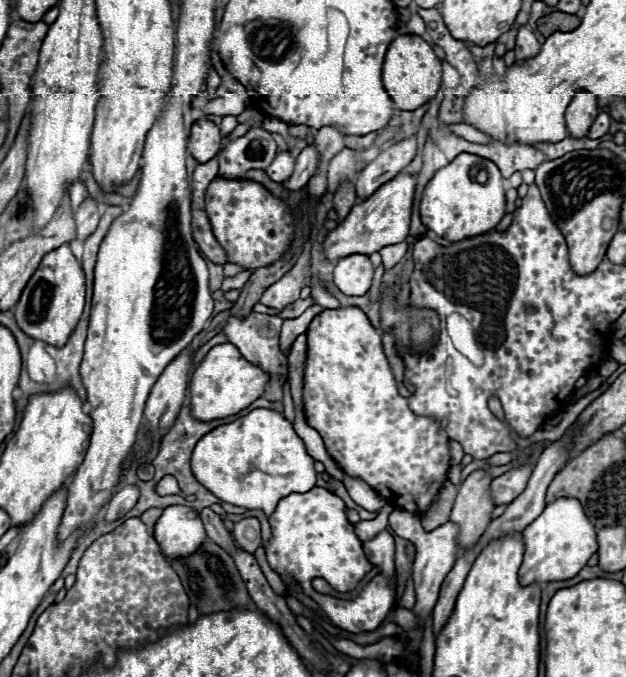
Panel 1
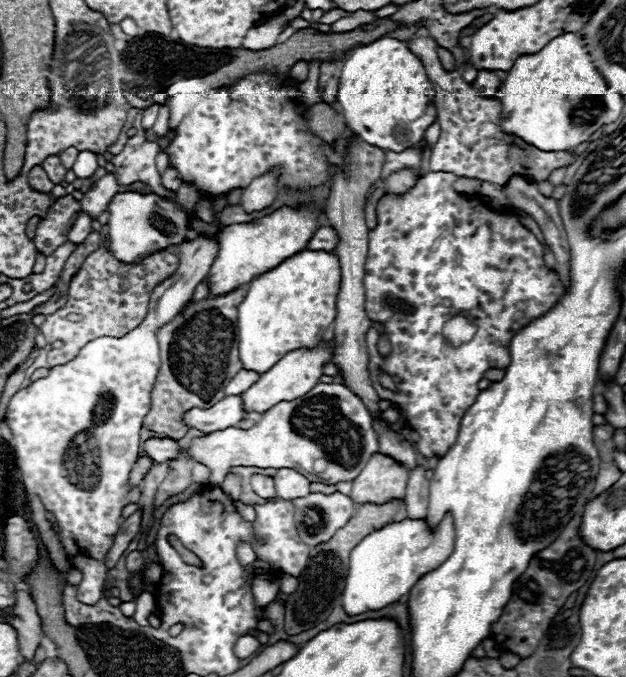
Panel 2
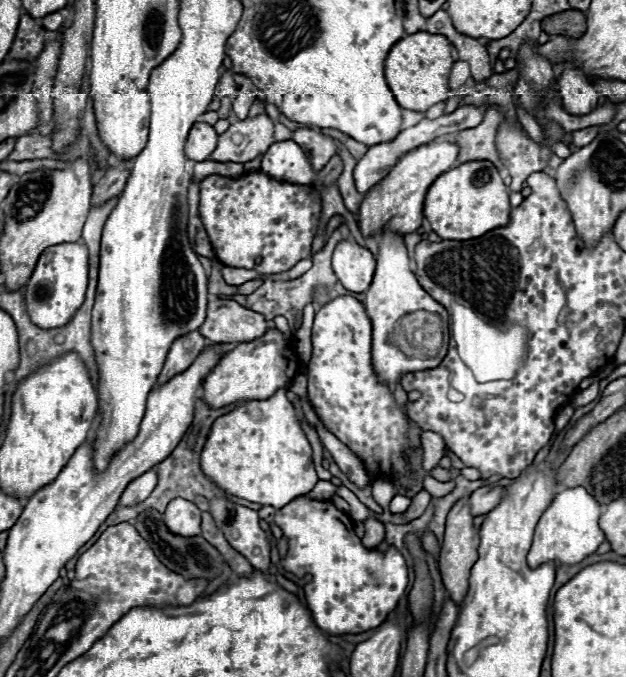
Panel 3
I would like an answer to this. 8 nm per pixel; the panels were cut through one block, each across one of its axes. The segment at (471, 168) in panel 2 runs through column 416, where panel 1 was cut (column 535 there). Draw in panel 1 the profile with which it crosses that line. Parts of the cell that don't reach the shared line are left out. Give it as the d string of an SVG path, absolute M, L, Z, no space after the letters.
M522 26L516 36L516 48L514 48L516 62L524 62L528 58L534 58L538 52L540 52L540 42L526 26Z

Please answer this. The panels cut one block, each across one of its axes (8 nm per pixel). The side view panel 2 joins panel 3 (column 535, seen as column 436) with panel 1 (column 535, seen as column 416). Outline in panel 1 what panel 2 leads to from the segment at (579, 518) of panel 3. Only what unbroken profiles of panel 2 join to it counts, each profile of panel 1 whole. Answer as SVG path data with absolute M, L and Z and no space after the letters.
M556 498L550 502L544 512L530 526L526 526L524 544L524 562L518 572L520 584L524 586L532 582L544 584L552 580L568 580L576 576L598 550L596 528L592 526L578 498Z

